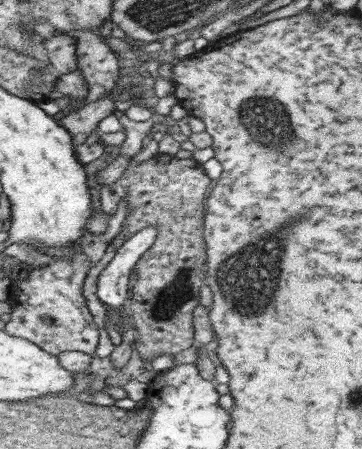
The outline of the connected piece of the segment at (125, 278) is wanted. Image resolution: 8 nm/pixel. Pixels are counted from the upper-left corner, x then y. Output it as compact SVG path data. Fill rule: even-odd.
M148 227L126 240L118 250L115 258L101 272L98 280L98 295L109 306L112 306L123 318L130 316L124 308L130 296L130 276L144 254L151 250L158 240L160 227Z

